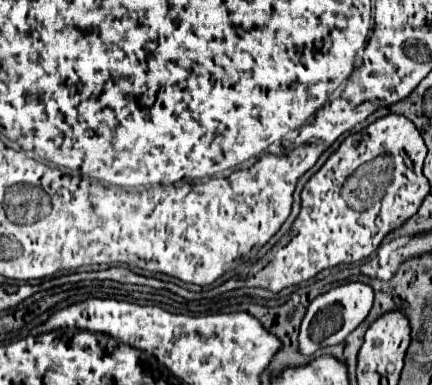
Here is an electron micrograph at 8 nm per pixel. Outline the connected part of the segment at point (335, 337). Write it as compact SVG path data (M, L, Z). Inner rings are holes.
M346 283L340 287L334 287L322 295L318 295L308 311L306 317L302 319L302 327L300 327L300 335L298 335L298 343L300 343L300 351L304 355L314 355L316 351L330 347L330 345L338 345L342 343L350 331L354 331L370 313L374 303L374 289L368 283Z

